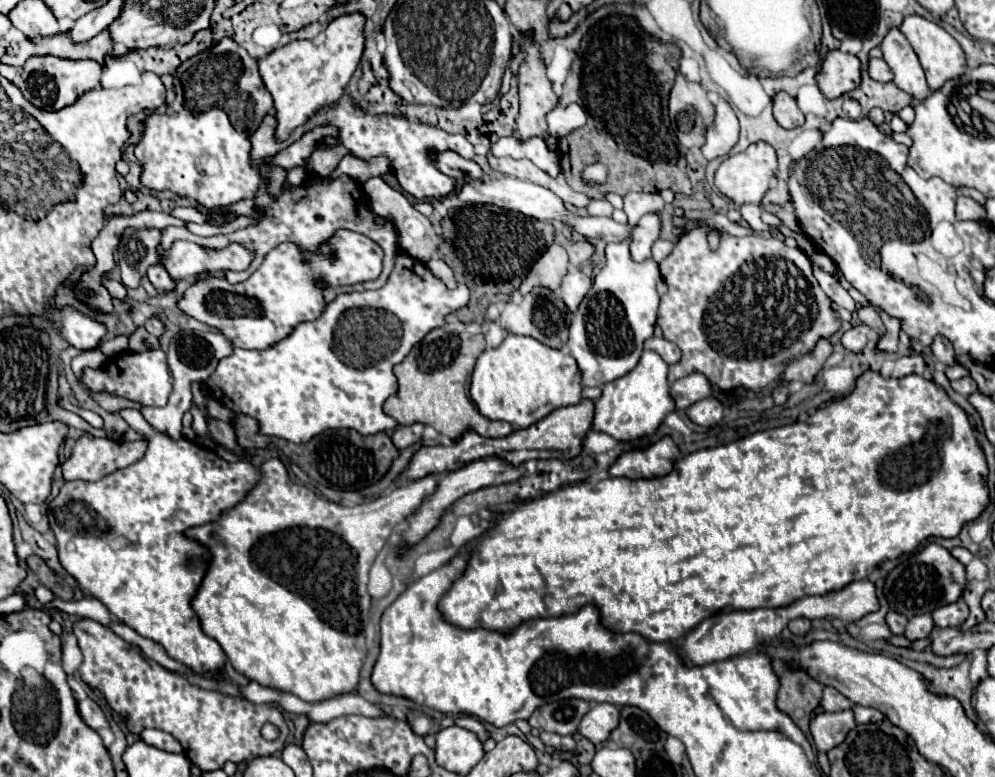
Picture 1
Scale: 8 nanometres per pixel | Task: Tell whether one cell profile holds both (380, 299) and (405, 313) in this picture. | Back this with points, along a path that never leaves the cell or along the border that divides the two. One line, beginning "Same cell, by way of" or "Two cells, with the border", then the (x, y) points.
Same cell, by way of (393, 301)

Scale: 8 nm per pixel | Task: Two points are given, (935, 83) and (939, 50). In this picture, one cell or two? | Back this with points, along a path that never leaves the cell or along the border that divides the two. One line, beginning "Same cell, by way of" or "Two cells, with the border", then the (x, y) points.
Same cell, by way of (942, 67)

